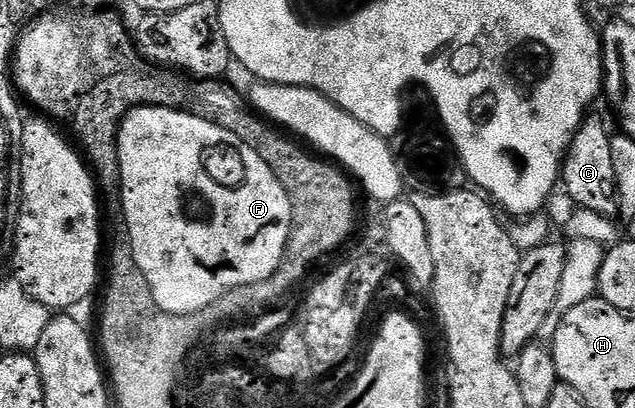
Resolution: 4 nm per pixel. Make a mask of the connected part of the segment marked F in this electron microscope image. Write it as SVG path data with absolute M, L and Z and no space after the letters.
M145 104L128 108L119 122L116 139L116 155L119 168L119 200L122 216L127 225L128 242L131 244L133 259L139 270L149 283L149 291L153 299L167 313L182 313L184 315L199 315L209 307L218 296L224 295L230 288L242 284L257 283L269 279L276 267L281 263L286 251L287 239L291 229L291 199L290 195L278 182L277 176L269 169L268 164L261 159L249 143L237 139L232 131L225 131L215 121L206 121L193 113L183 117L183 113L167 113L167 109L148 109Z

